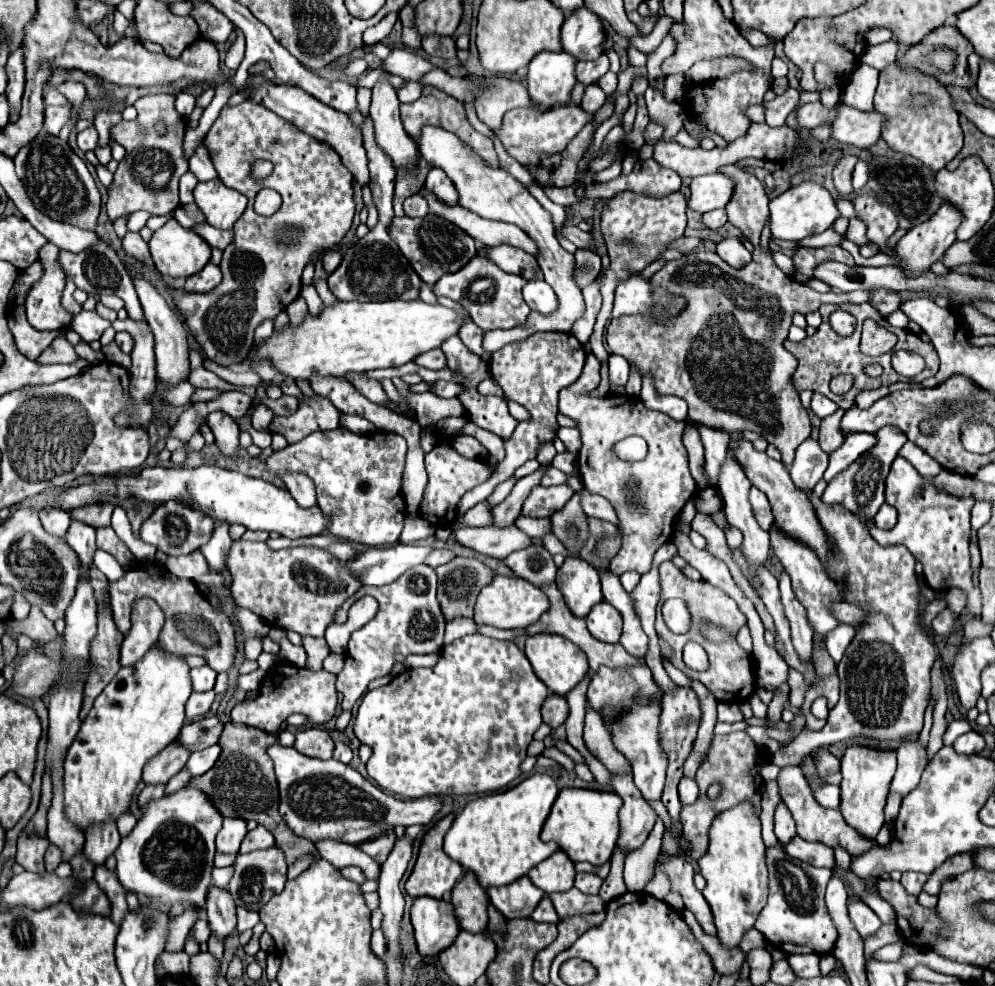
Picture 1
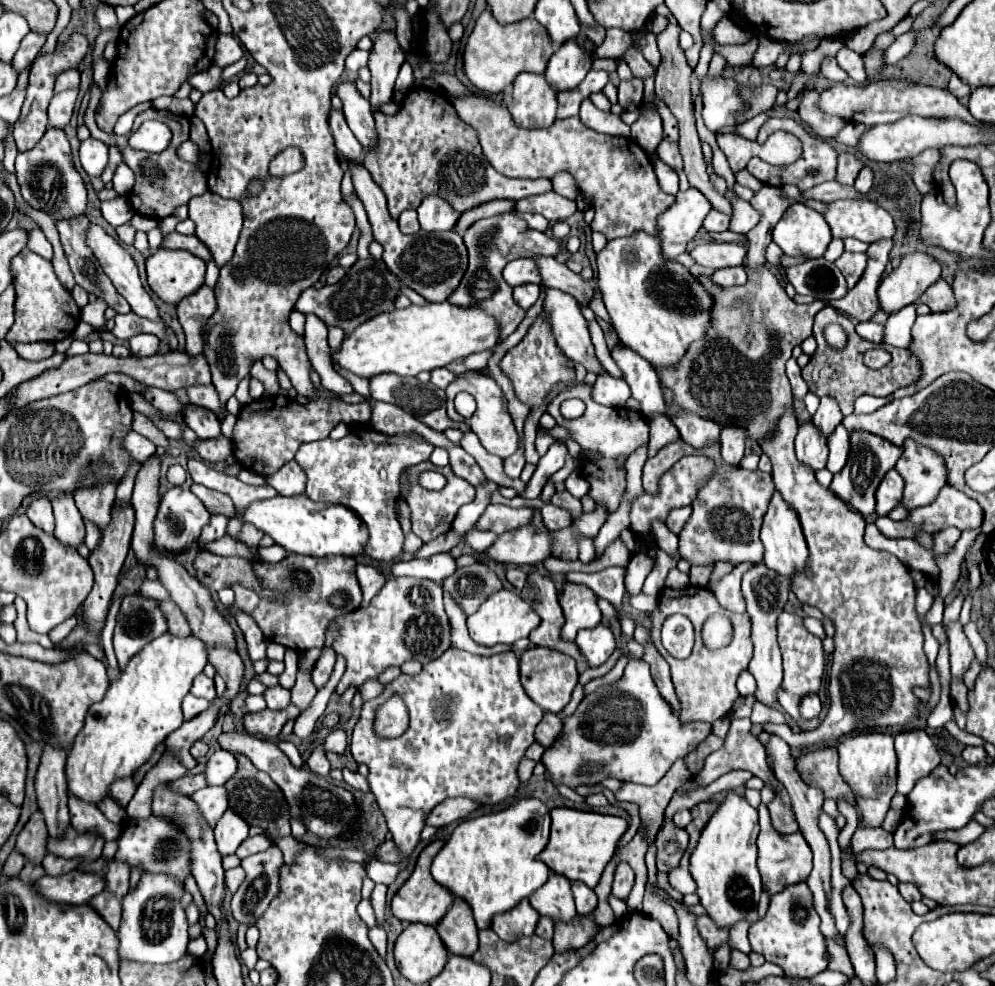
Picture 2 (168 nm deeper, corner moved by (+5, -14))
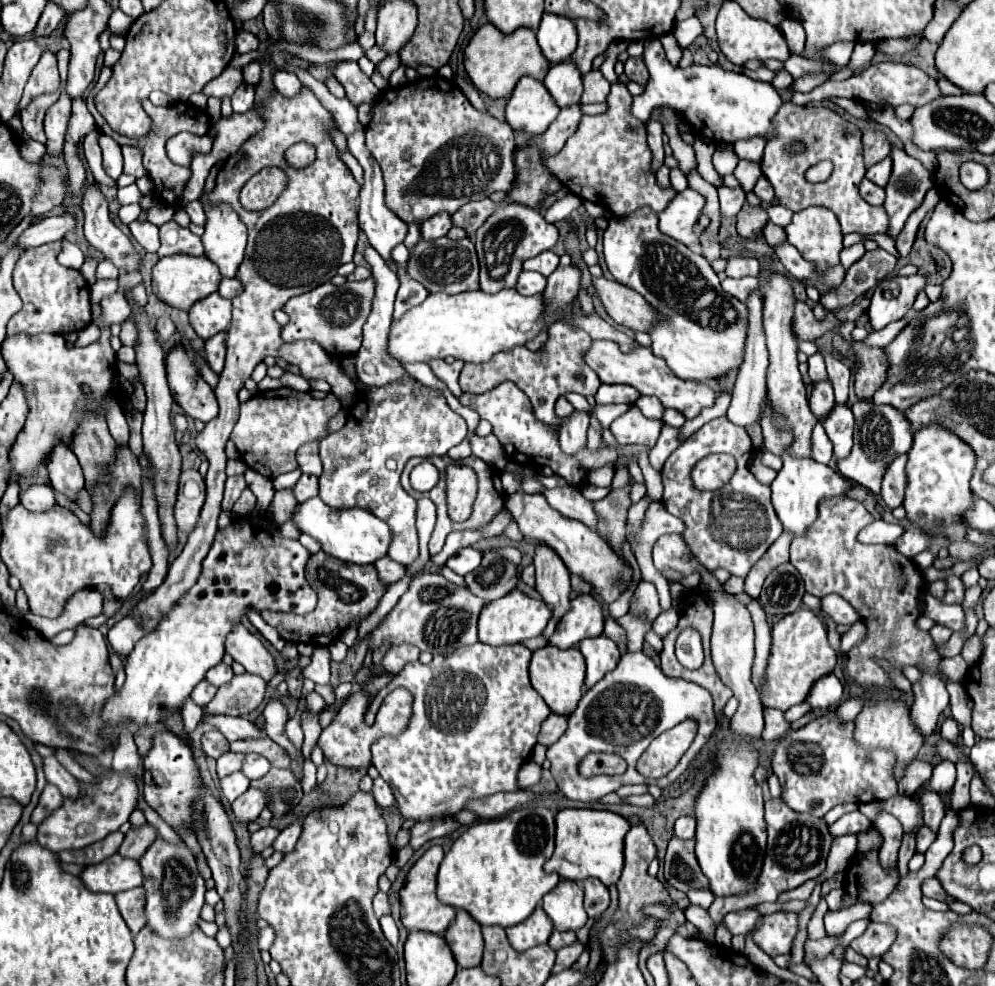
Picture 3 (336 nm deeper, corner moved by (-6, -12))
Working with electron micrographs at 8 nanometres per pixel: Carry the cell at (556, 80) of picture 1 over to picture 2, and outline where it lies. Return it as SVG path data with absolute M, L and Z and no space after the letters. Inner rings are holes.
M522 72L514 80L514 90L512 90L512 102L508 106L514 122L522 128L550 128L556 120L556 110L558 110L558 90L540 74L530 74Z

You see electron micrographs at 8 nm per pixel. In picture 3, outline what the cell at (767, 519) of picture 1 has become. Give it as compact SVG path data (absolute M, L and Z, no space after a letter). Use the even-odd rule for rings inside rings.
M723 416L711 420L709 424L699 428L691 438L687 438L667 458L661 470L663 484L665 484L663 504L673 516L683 520L687 528L687 534L683 532L683 538L687 536L685 542L691 548L691 552L707 570L725 568L733 576L741 576L741 578L747 576L751 566L767 552L767 548L783 532L783 526L779 524L779 518L775 516L771 504L769 486L759 484L755 476L749 472L751 452L753 446L749 434L741 426L735 426ZM711 452L731 454L737 462L737 470L731 476L731 480L725 484L725 488L719 488L715 492L701 492L693 486L691 468Z

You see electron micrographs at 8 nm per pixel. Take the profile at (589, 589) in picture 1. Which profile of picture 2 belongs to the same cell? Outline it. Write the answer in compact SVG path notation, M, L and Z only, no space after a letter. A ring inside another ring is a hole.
M566 582L564 588L558 592L558 602L564 610L564 628L562 638L574 640L578 630L594 628L600 624L600 608L596 604L596 594L584 584Z

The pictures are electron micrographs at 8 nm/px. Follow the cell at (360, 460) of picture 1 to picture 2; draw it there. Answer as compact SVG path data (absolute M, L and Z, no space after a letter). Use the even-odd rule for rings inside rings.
M352 430L342 440L326 438L312 444L302 444L294 460L300 464L308 478L306 496L312 502L344 504L354 514L364 518L364 524L368 528L364 554L380 562L394 562L394 558L402 552L404 542L404 534L396 514L398 476L406 466L428 460L432 450L434 446L426 440L420 442L410 438L398 438L374 430Z

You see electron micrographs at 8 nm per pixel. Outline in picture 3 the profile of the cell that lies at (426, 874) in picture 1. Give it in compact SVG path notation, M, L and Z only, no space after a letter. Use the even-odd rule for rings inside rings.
M431 846L417 862L415 866L409 870L405 886L401 888L401 922L403 926L411 932L411 930L419 930L419 932L431 932L431 934L439 934L443 936L445 930L449 928L449 924L455 918L455 908L449 908L445 904L441 904L437 900L435 888L437 888L437 870L439 864L443 860L443 848L441 846Z

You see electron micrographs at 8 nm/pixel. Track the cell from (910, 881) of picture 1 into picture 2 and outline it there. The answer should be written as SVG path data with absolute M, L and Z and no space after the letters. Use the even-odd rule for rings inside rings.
M898 884L898 888L900 888L900 894L902 894L902 898L906 902L914 902L914 900L920 900L922 898L920 890L914 884Z

